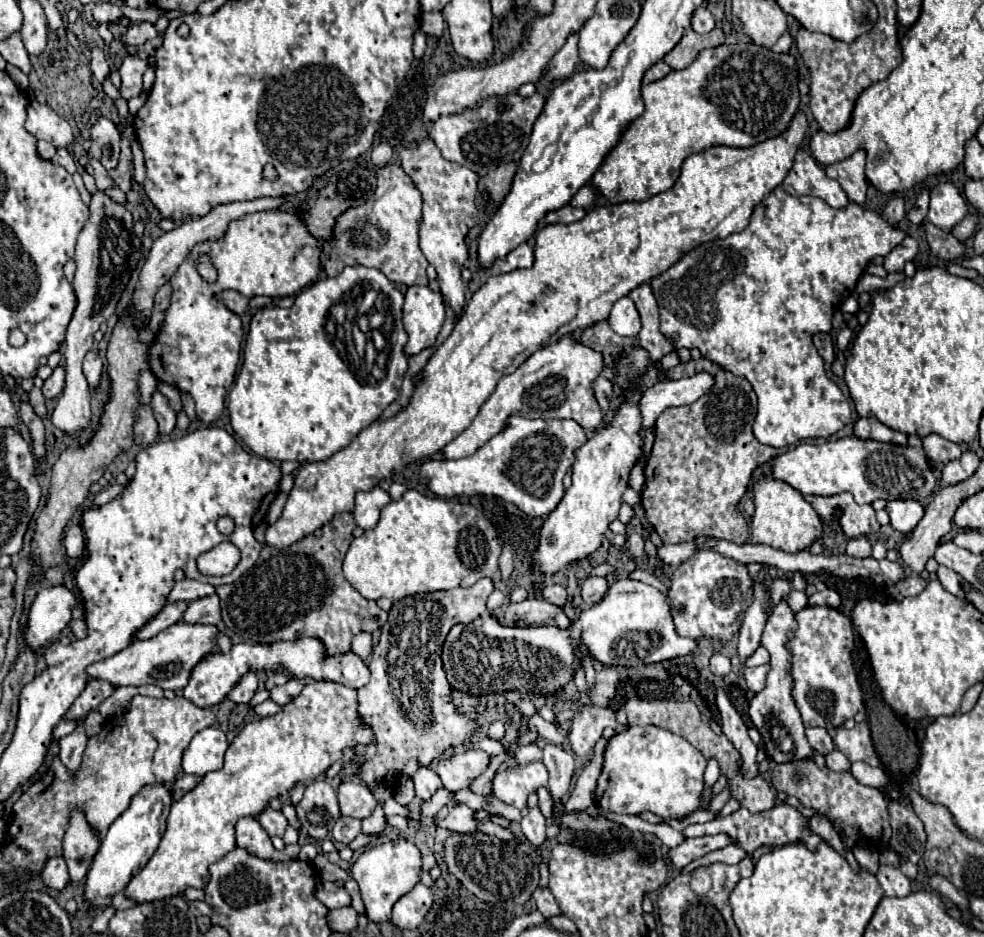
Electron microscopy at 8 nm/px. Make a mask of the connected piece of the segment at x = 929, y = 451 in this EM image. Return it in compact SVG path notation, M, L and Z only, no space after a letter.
M926 435L922 439L924 443L924 453L930 461L934 463L948 463L948 461L954 461L962 455L962 449L960 445L940 437L940 435Z

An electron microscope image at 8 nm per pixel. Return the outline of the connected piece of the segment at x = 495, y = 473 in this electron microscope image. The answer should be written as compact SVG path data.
M510 417L508 425L480 447L472 457L454 461L426 461L422 463L422 477L438 497L458 495L492 495L514 503L530 517L546 517L564 497L562 477L574 463L574 449L586 441L584 429L576 421L558 419L524 419Z

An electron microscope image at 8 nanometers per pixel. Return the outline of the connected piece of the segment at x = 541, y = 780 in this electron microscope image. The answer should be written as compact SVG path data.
M528 763L524 767L504 767L494 773L492 779L492 795L506 805L514 805L518 809L526 807L526 799L530 791L538 787L546 787L548 771L544 763Z

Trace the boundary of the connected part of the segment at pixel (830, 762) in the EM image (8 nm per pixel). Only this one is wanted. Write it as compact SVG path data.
M832 751L830 755L826 755L826 765L830 771L850 771L852 763L840 751Z

